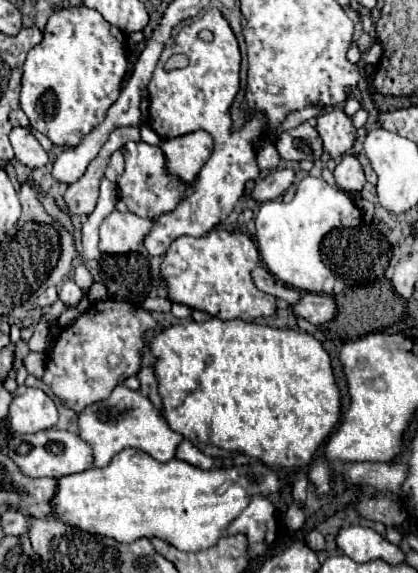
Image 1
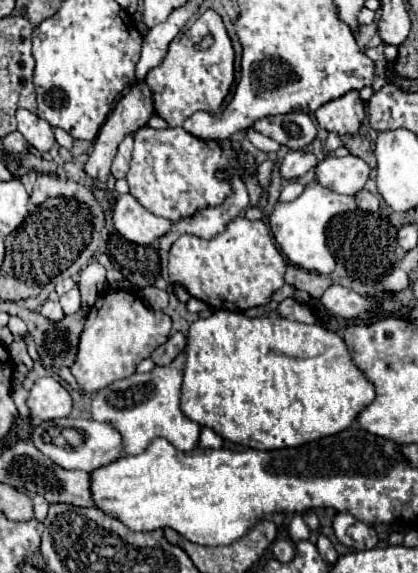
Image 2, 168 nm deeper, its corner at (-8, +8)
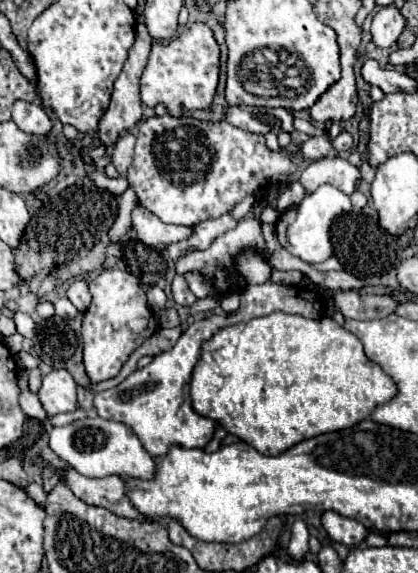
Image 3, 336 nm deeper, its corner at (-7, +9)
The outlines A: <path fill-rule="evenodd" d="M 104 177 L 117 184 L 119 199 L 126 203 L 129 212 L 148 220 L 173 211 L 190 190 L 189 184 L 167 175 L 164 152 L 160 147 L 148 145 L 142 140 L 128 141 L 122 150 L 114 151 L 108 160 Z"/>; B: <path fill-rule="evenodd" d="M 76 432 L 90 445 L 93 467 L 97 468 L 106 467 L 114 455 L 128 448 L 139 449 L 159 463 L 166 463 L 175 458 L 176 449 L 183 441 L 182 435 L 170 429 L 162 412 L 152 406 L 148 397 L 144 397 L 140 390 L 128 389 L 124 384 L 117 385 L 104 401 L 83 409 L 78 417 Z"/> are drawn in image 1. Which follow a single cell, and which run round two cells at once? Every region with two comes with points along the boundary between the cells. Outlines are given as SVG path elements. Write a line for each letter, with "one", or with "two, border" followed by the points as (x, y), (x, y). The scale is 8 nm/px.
A: two, border (121, 150), (124, 168), (117, 183)
B: one

